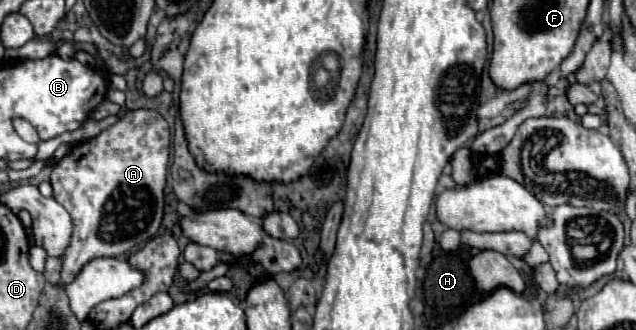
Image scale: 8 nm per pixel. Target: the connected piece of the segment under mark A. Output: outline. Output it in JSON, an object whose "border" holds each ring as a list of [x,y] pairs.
{"border":[[[151,109],[127,111],[123,119],[115,125],[101,131],[97,137],[91,137],[79,145],[73,145],[71,151],[53,165],[51,187],[53,197],[69,211],[73,219],[73,237],[71,245],[65,251],[61,267],[61,283],[67,285],[77,277],[81,265],[89,263],[93,257],[121,257],[129,253],[135,245],[141,247],[153,239],[159,231],[163,219],[163,189],[167,181],[167,163],[169,163],[169,125],[161,113]]]}

